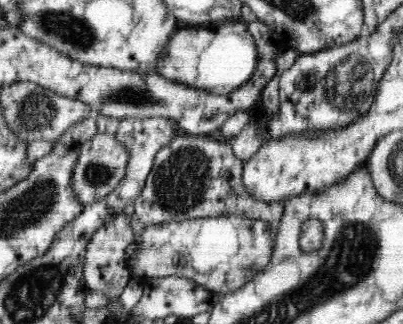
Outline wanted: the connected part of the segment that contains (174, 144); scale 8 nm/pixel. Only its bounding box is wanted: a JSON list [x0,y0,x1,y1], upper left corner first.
[130,135,283,233]

